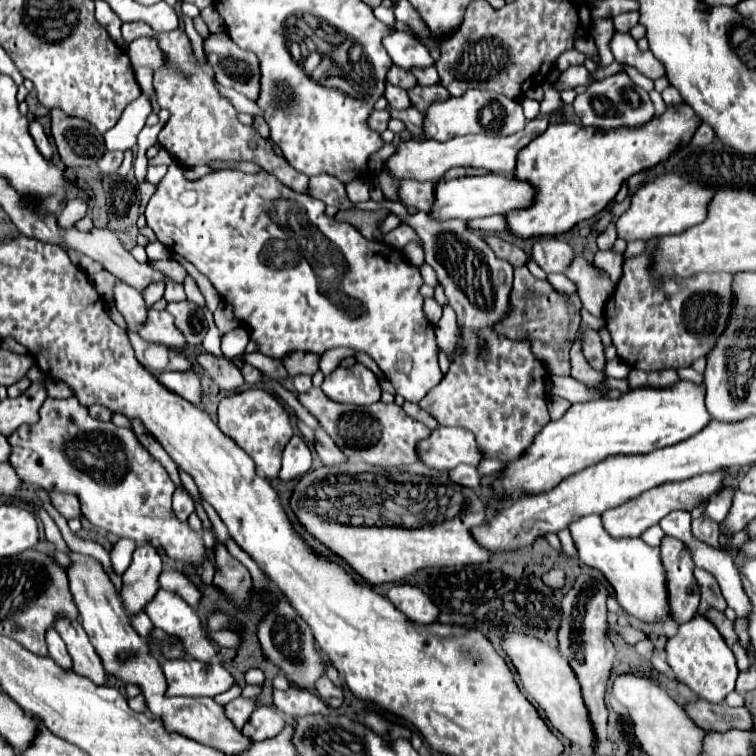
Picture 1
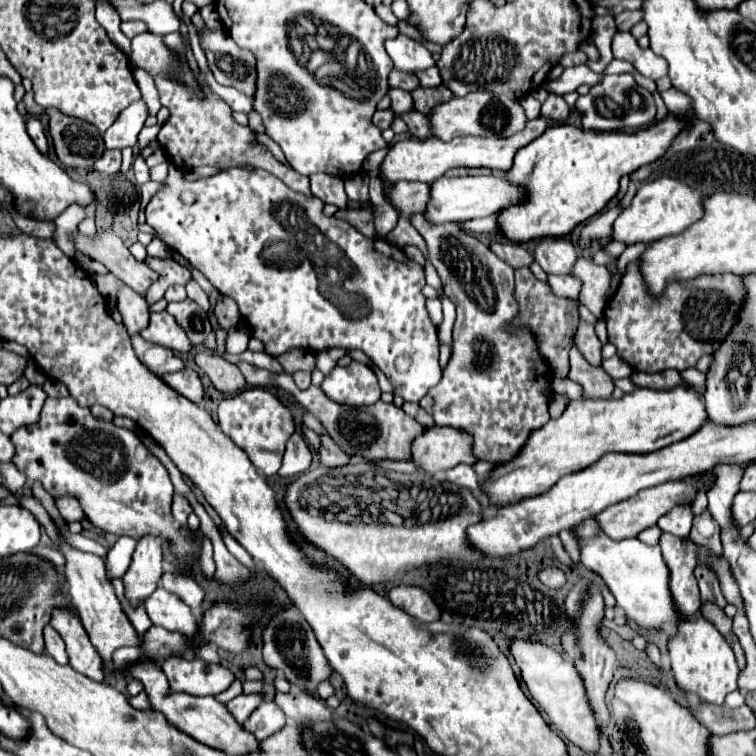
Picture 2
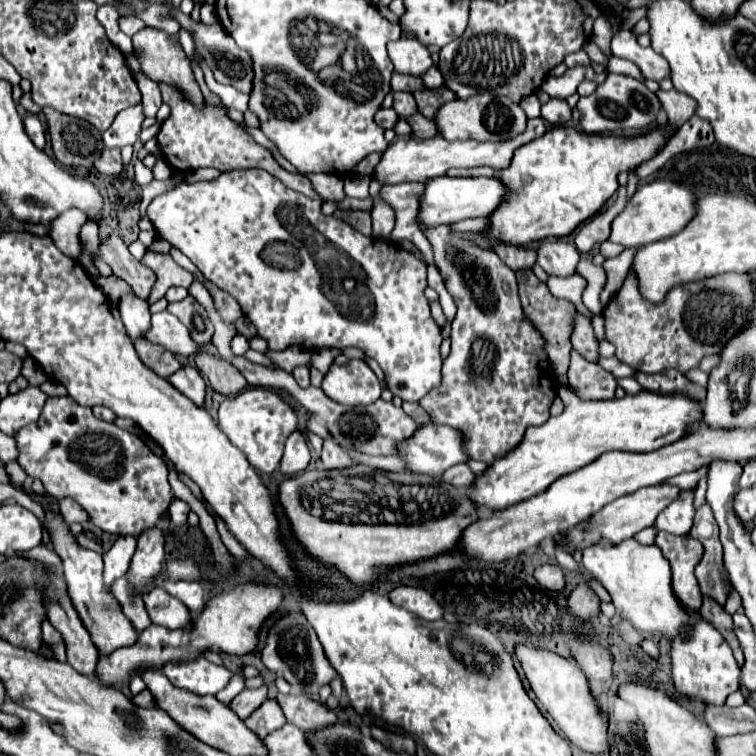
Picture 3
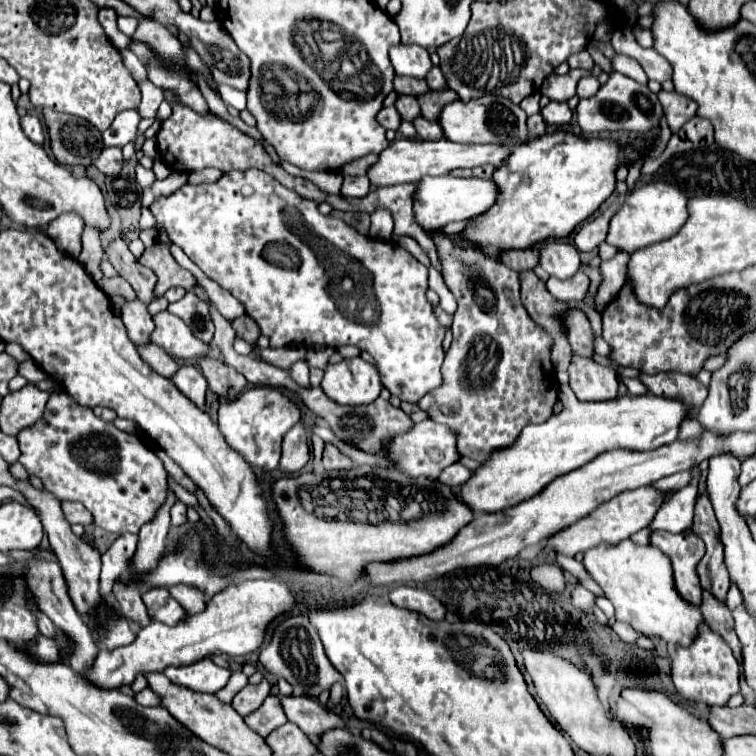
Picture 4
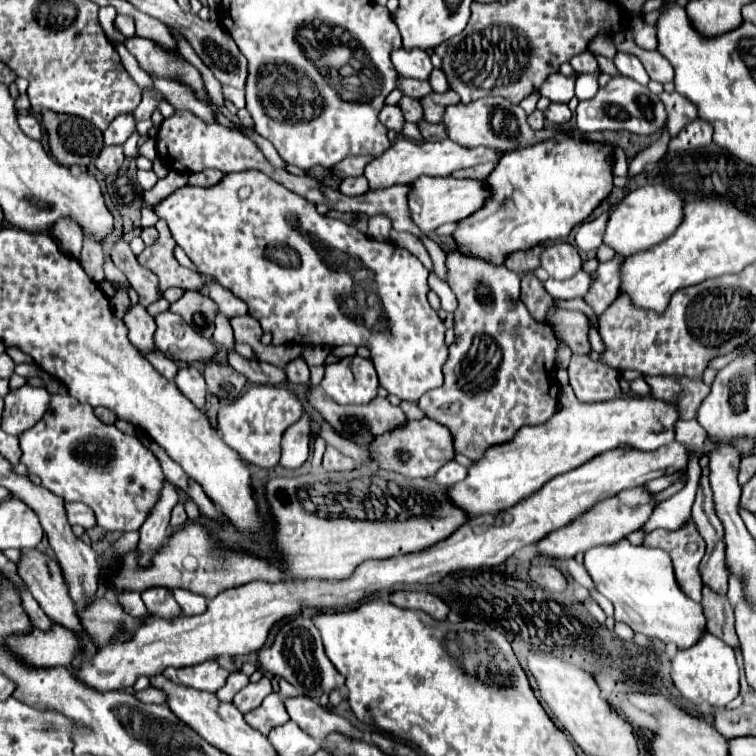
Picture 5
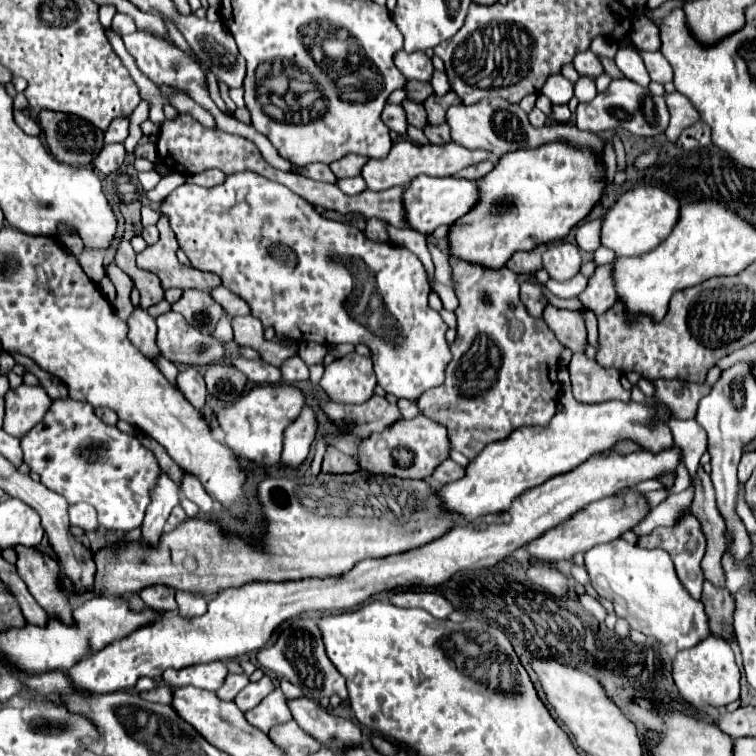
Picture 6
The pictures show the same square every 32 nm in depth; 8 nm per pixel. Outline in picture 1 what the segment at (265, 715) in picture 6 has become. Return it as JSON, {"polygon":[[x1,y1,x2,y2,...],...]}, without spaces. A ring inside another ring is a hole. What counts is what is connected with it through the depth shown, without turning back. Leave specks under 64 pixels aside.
{"polygon":[[264,704,252,712,252,716,244,724,242,732,258,742,258,740,266,740,266,738,272,738,274,734,278,734,278,730,282,730,284,724,286,724,284,716,272,704]]}

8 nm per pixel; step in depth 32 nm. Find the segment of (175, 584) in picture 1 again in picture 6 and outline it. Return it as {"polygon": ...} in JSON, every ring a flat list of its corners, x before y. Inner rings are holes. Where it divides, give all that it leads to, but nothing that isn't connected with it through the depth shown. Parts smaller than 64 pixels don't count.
{"polygon":[[176,592,176,602,178,602,178,612,182,618,196,618,206,614,206,598,194,596,190,592]]}

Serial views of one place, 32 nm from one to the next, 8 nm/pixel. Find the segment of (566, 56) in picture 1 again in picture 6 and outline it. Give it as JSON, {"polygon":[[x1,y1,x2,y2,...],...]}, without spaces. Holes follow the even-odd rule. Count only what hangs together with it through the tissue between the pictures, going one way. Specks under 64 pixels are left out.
{"polygon":[[591,50,576,55,574,68,580,72,580,76,588,76,588,78,598,78,600,74,604,74,600,58]]}

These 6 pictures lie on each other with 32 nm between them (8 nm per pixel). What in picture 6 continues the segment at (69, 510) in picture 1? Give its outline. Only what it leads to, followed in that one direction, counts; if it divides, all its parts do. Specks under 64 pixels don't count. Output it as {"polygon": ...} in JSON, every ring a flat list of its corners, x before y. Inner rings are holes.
{"polygon":[[72,504,70,506,70,524,80,526,84,532,92,532,98,528,98,520,94,508,90,504]]}

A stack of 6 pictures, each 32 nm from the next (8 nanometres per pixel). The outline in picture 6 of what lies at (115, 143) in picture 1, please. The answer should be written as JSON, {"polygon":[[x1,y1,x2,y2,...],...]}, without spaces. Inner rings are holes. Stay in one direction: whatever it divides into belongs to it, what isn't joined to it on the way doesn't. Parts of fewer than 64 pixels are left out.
{"polygon":[[116,118,104,134,104,143,123,143,129,134,129,118]]}

